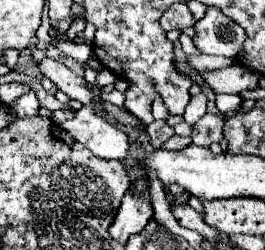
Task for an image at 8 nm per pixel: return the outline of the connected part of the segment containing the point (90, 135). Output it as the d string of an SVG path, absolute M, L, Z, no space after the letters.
M93 86L95 101L79 109L71 121L65 121L61 127L79 143L83 143L93 155L101 159L125 159L129 139L119 129L117 123L107 121L95 113L100 89Z

